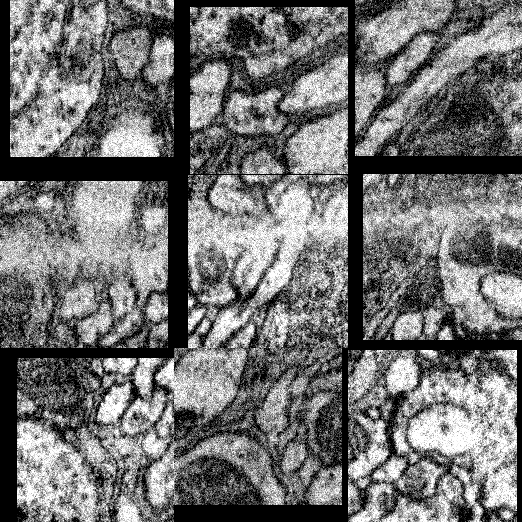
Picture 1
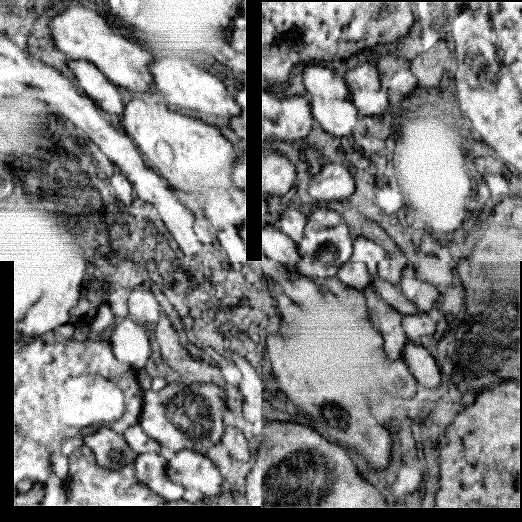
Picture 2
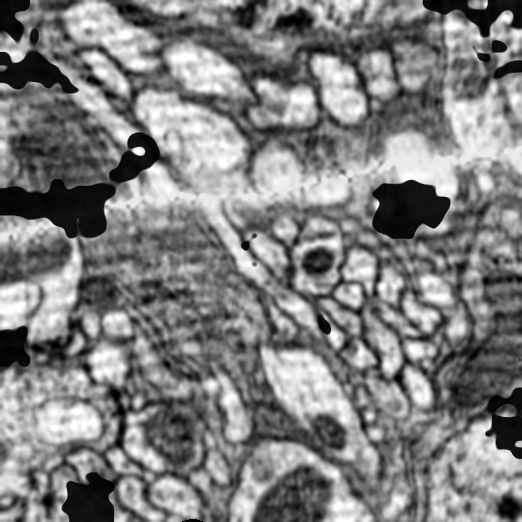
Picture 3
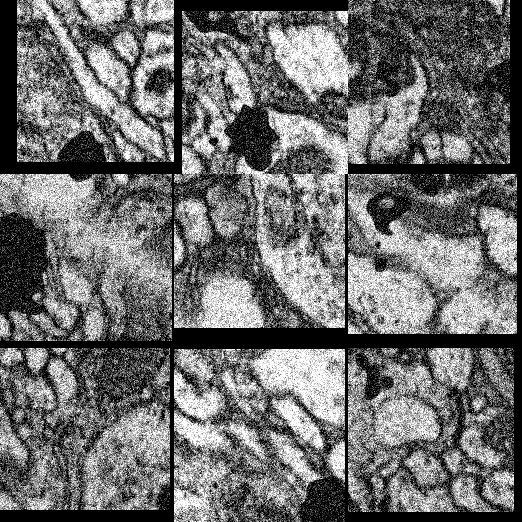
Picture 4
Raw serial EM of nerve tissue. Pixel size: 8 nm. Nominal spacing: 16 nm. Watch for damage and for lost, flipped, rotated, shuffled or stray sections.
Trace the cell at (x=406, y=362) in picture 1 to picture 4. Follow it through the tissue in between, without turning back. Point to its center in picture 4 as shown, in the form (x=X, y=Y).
(x=452, y=360)

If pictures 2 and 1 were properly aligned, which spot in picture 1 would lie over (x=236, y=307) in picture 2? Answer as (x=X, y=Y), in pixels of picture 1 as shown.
(x=314, y=335)

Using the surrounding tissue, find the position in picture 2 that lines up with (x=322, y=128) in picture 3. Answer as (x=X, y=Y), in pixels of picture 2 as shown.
(x=313, y=136)

